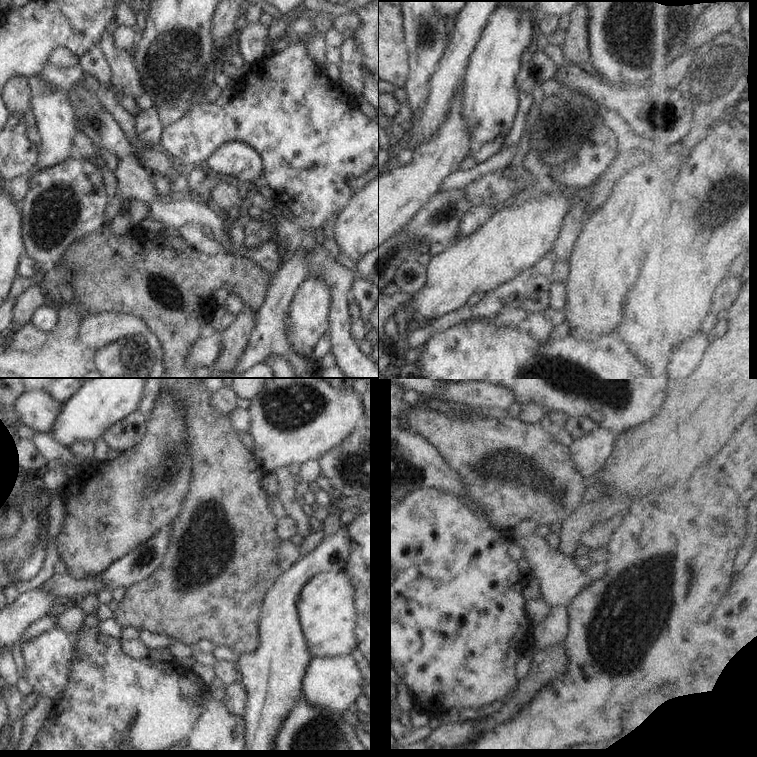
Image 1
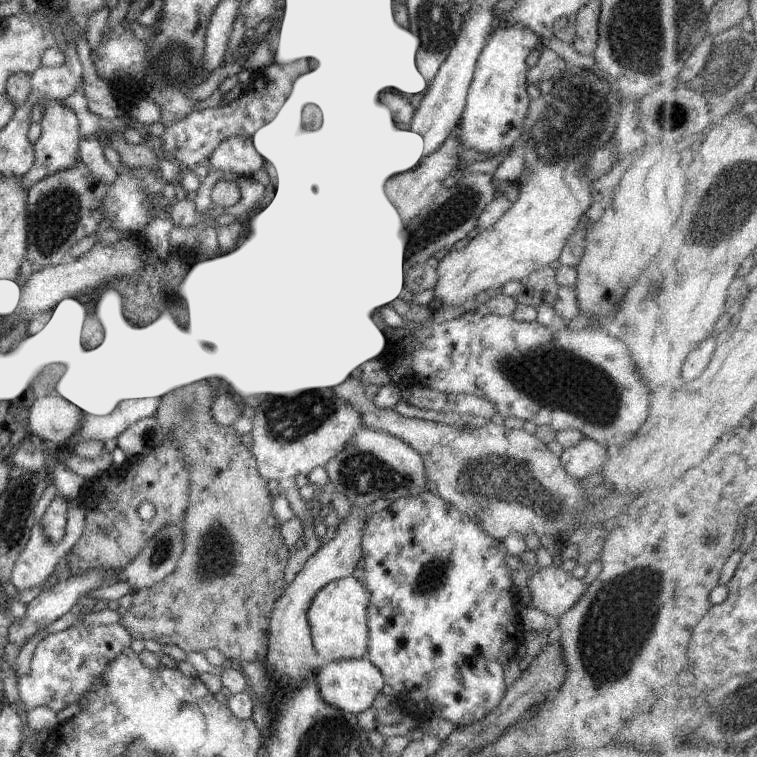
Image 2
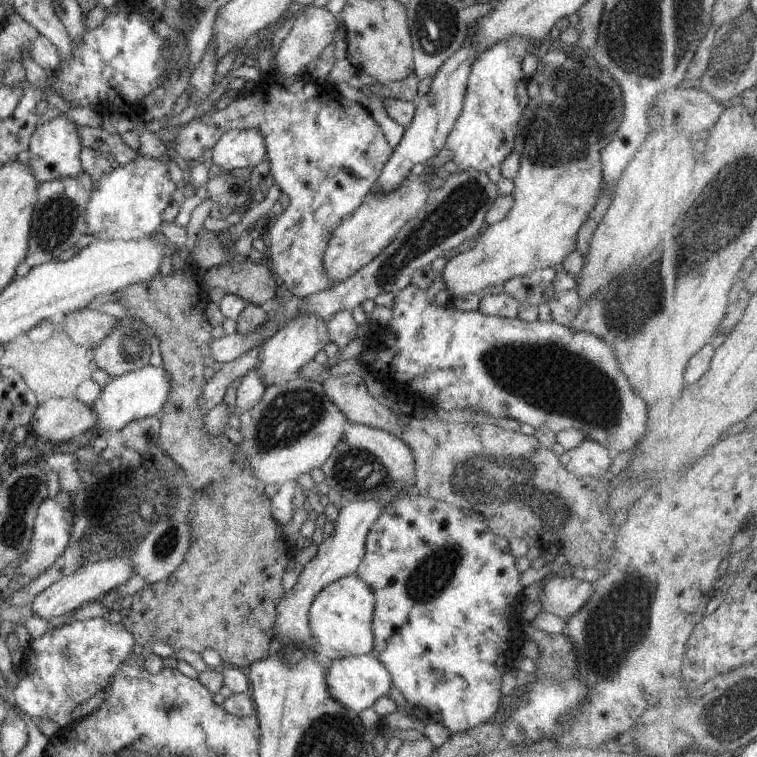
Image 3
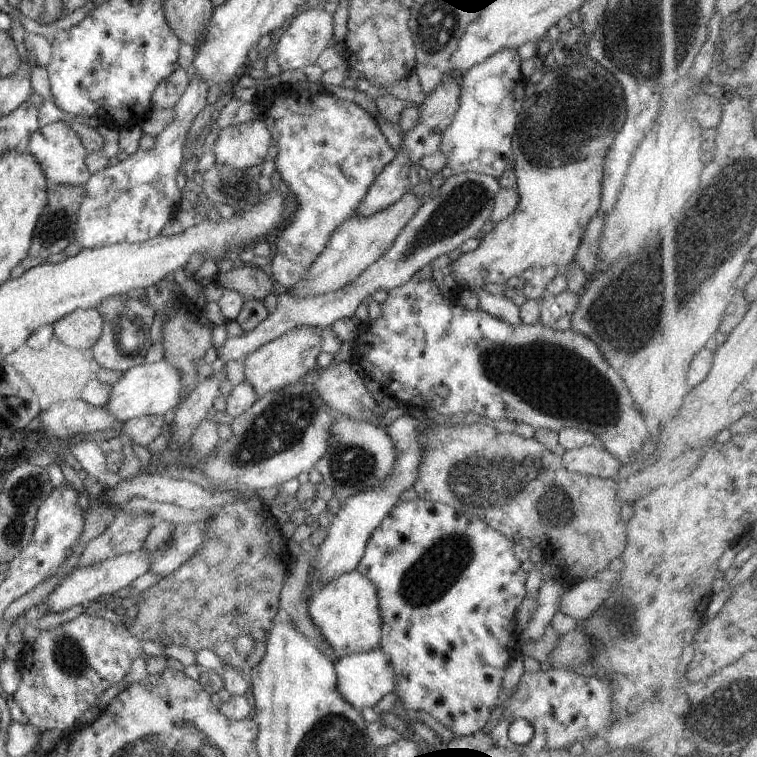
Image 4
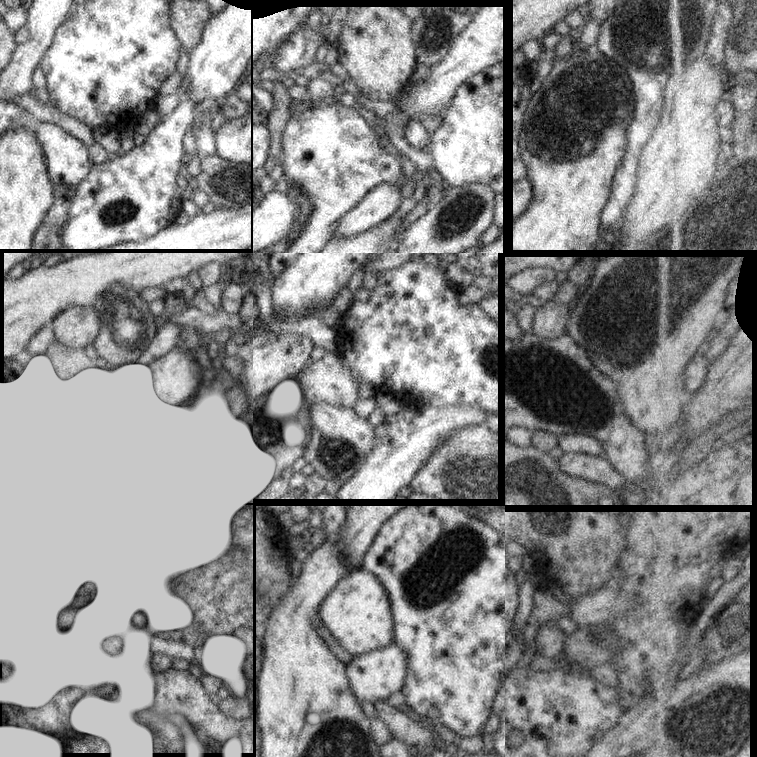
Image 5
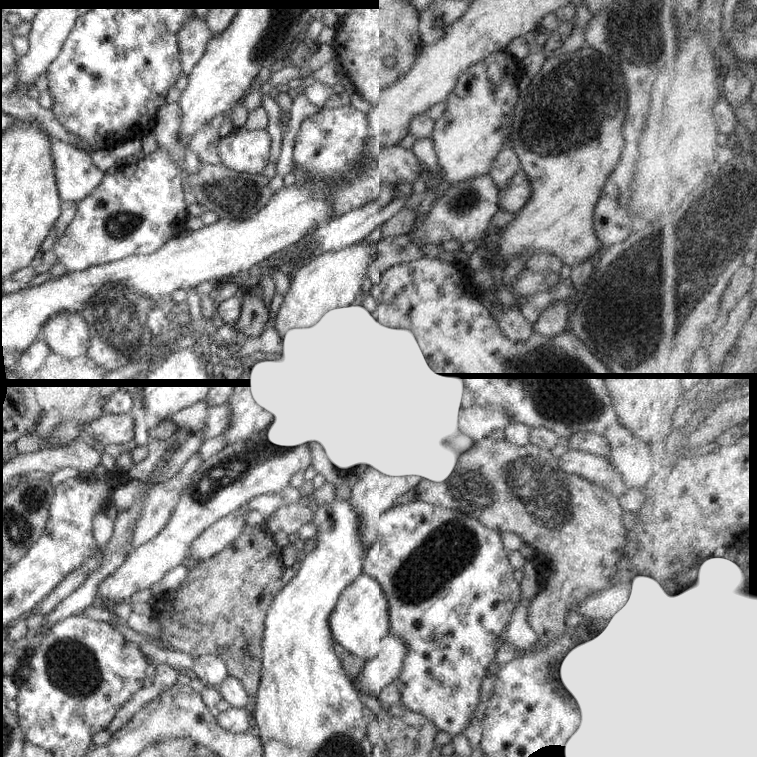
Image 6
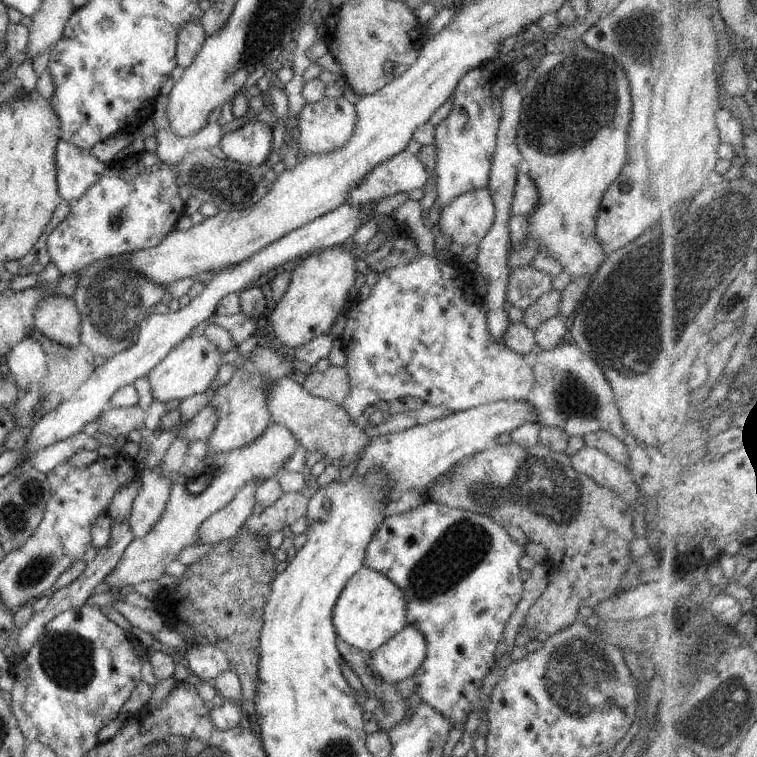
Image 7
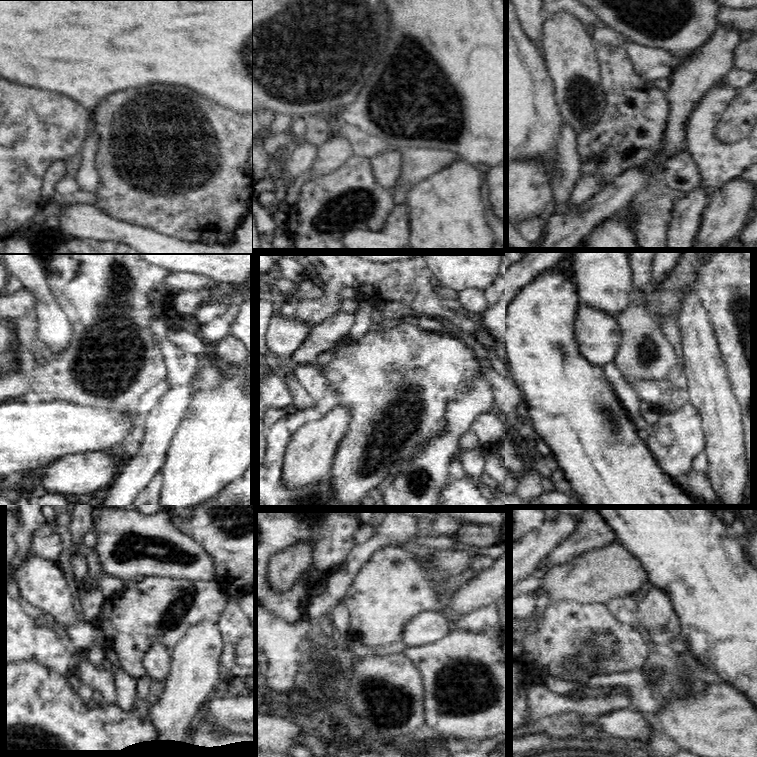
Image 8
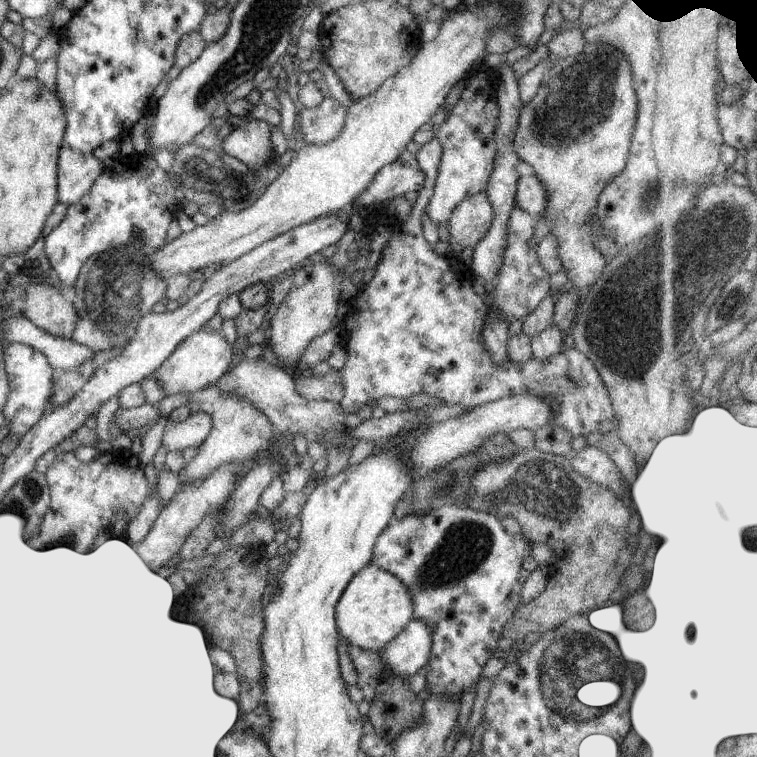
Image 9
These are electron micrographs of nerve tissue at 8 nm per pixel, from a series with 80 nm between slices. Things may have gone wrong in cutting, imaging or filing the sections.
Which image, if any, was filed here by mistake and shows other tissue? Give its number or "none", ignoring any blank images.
8

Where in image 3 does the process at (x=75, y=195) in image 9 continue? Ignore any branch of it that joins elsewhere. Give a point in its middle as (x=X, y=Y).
(x=55, y=149)

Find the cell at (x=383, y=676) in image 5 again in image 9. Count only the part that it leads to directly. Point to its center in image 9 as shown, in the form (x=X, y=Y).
(x=405, y=653)

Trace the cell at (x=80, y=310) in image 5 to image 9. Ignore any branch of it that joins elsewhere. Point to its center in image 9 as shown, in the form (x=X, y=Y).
(x=51, y=310)

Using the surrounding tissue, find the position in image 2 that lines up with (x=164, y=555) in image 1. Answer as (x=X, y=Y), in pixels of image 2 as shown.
(x=173, y=562)

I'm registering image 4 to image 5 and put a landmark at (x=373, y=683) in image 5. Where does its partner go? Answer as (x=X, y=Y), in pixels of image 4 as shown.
(x=369, y=682)

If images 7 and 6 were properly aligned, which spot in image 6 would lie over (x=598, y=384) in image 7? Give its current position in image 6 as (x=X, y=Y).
(x=590, y=384)

